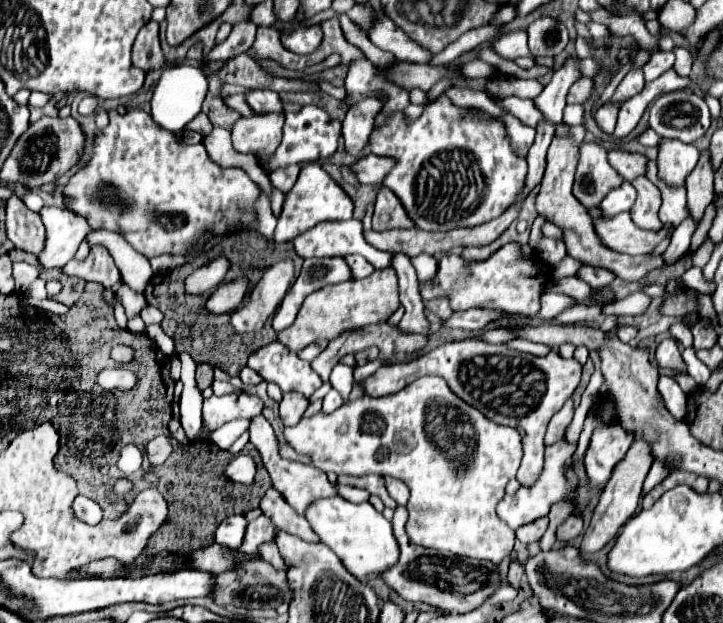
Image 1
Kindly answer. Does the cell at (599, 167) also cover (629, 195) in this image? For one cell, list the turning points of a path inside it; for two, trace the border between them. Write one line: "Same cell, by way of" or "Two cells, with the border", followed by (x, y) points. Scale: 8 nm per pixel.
Two cells, with the border (599, 207), (599, 204), (602, 202), (602, 199), (604, 199), (604, 197), (608, 195), (610, 191), (613, 191), (614, 189), (621, 187), (623, 181)

